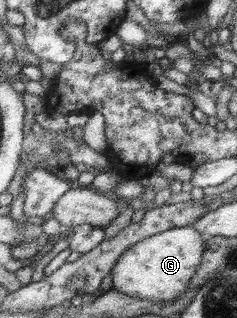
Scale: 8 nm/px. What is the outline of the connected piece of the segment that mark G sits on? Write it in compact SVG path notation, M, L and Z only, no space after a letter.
M192 225L171 228L147 237L126 249L114 263L111 272L113 289L129 297L148 301L174 301L183 290L191 286L191 278L202 263L206 237Z

